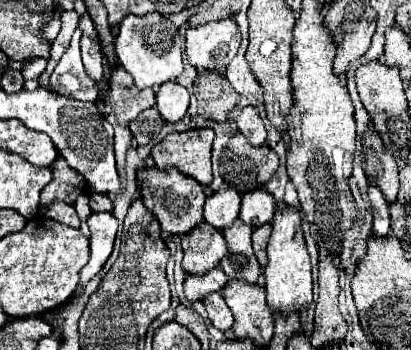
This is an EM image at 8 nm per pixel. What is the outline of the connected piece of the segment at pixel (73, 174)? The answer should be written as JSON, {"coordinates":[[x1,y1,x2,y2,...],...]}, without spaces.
{"coordinates":[[58,157,54,163,52,163,52,181,42,189,42,195,40,195,40,205,46,205,54,199,62,199,66,201,68,205,74,205,74,199,80,195,80,193,88,193,86,189,86,181,80,177,78,171,70,169,70,165]]}

